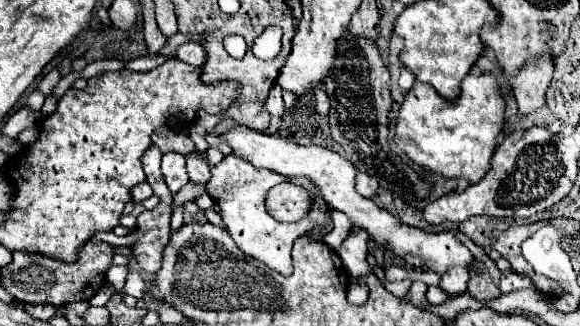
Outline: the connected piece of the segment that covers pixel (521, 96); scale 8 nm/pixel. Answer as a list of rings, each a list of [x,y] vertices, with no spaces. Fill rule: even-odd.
[[[545,56],[541,60],[535,60],[535,64],[525,64],[525,68],[521,68],[515,80],[511,82],[519,114],[527,116],[545,104],[545,92],[553,78],[551,60],[551,56]]]

